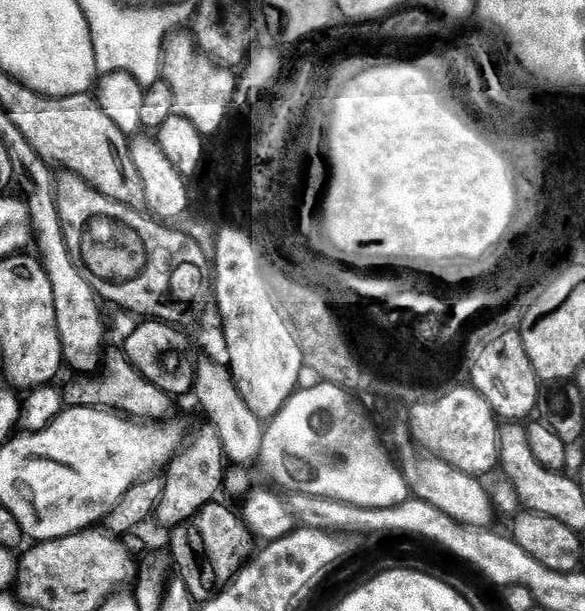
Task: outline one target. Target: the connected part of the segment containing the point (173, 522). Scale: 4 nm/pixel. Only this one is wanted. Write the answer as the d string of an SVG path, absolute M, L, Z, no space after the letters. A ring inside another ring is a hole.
M205 428L205 431L193 443L191 442L174 457L163 474L165 487L157 505L155 518L156 521L159 520L163 525L169 526L168 528L176 528L189 522L210 502L218 501L217 493L223 490L227 482L227 459L217 433L212 428Z

